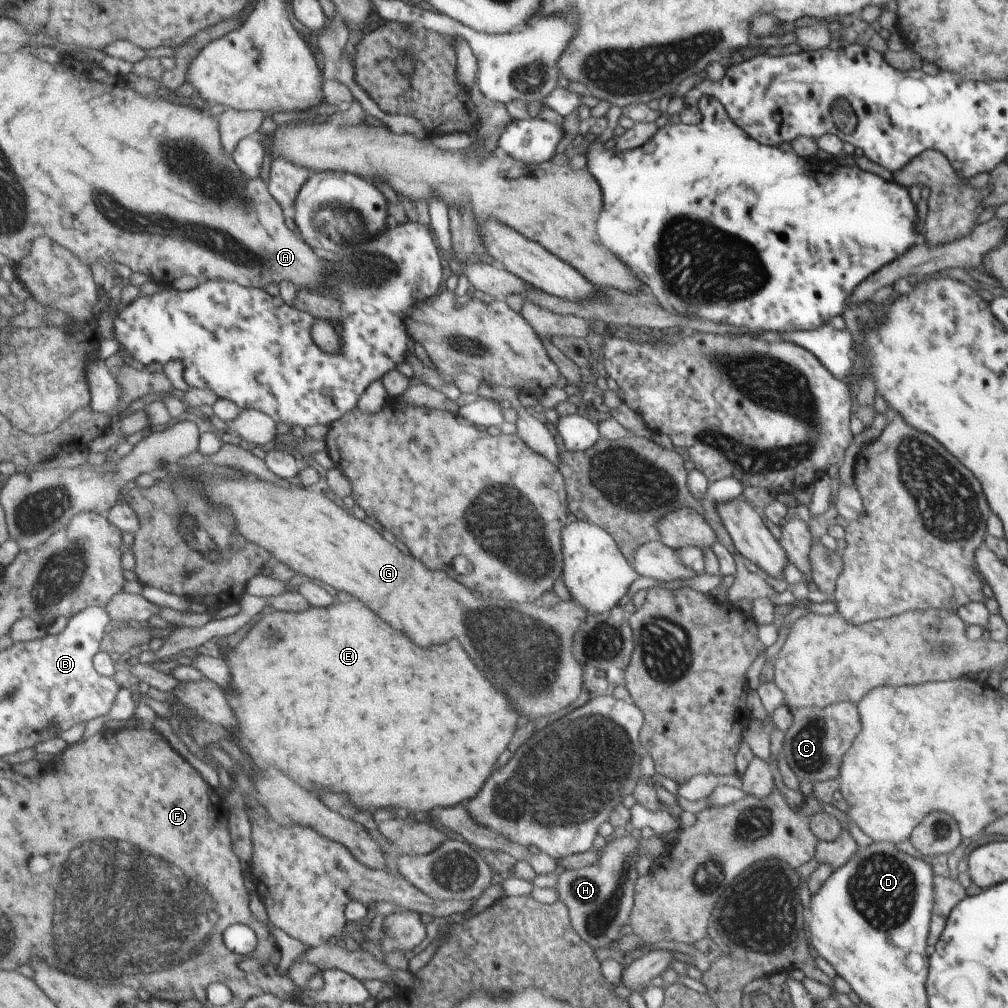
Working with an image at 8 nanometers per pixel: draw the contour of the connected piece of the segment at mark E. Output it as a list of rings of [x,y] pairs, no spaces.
[[[359,599],[336,600],[329,608],[312,606],[309,610],[298,613],[275,610],[263,616],[241,641],[239,640],[232,649],[223,651],[220,656],[227,661],[230,680],[234,680],[235,688],[234,692],[224,690],[238,719],[238,727],[230,731],[232,738],[229,741],[237,744],[238,739],[246,746],[255,762],[254,765],[261,771],[264,769],[281,771],[315,796],[317,794],[312,792],[314,789],[346,794],[359,811],[365,810],[367,814],[381,817],[391,808],[411,808],[416,812],[428,812],[438,807],[454,808],[461,803],[472,801],[473,796],[487,782],[493,764],[497,762],[499,754],[507,748],[507,740],[515,730],[515,716],[513,712],[509,712],[507,700],[495,688],[491,688],[491,684],[483,684],[487,676],[483,676],[483,672],[475,666],[475,662],[467,656],[467,652],[461,648],[457,640],[435,648],[419,648],[403,632],[395,630],[391,624],[371,614]]]

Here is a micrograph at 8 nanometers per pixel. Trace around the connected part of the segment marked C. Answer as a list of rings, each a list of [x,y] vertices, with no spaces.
[[[838,702],[828,707],[801,707],[792,712],[793,722],[784,732],[781,755],[799,781],[812,783],[837,779],[843,755],[861,730],[856,704]]]

